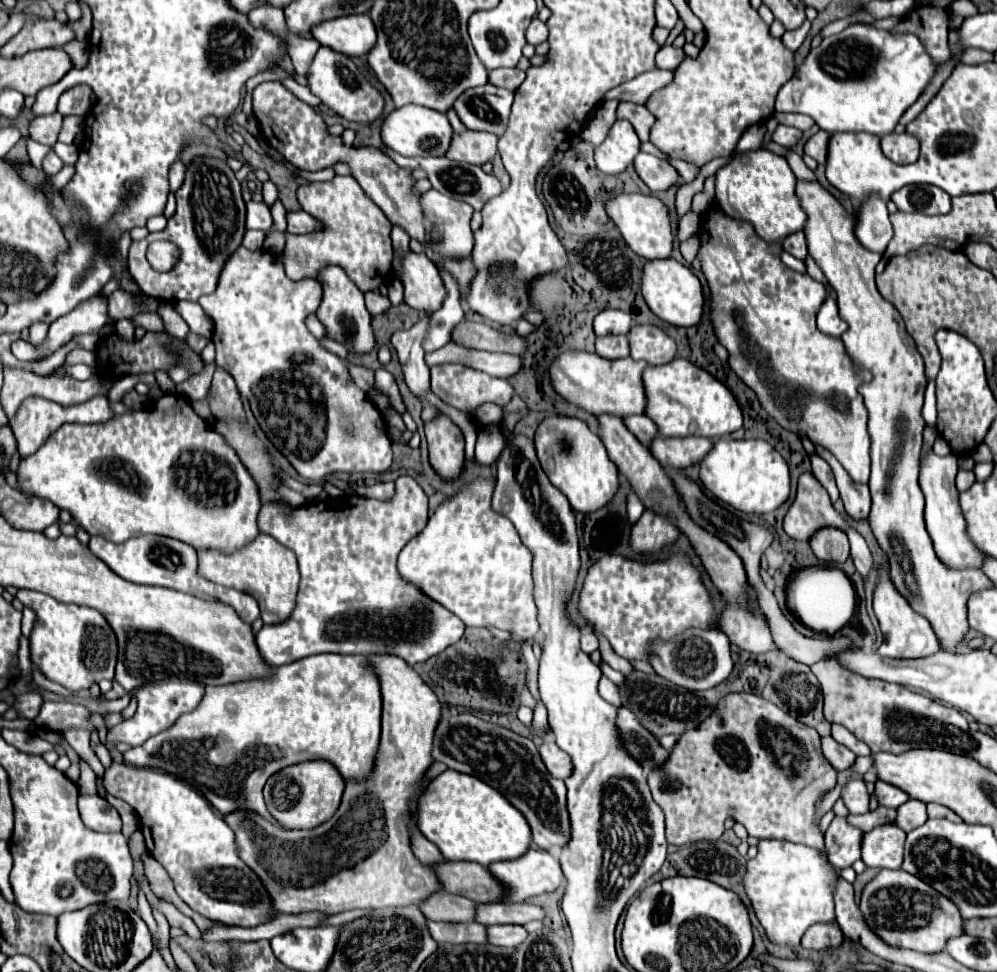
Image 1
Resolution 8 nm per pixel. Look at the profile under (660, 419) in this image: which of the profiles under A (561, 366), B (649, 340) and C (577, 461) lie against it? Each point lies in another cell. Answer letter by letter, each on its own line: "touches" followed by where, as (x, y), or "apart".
A: touches (644, 388)
B: touches (663, 363)
C: apart

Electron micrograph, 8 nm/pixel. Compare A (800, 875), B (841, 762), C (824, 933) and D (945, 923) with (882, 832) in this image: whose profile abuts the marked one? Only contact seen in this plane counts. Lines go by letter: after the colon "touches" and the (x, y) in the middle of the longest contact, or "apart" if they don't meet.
A: apart
B: apart
C: apart
D: touches (890, 868)

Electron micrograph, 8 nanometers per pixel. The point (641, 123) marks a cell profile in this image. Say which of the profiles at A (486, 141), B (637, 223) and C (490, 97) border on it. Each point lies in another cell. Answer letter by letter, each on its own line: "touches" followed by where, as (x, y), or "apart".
A: apart
B: apart
C: apart

